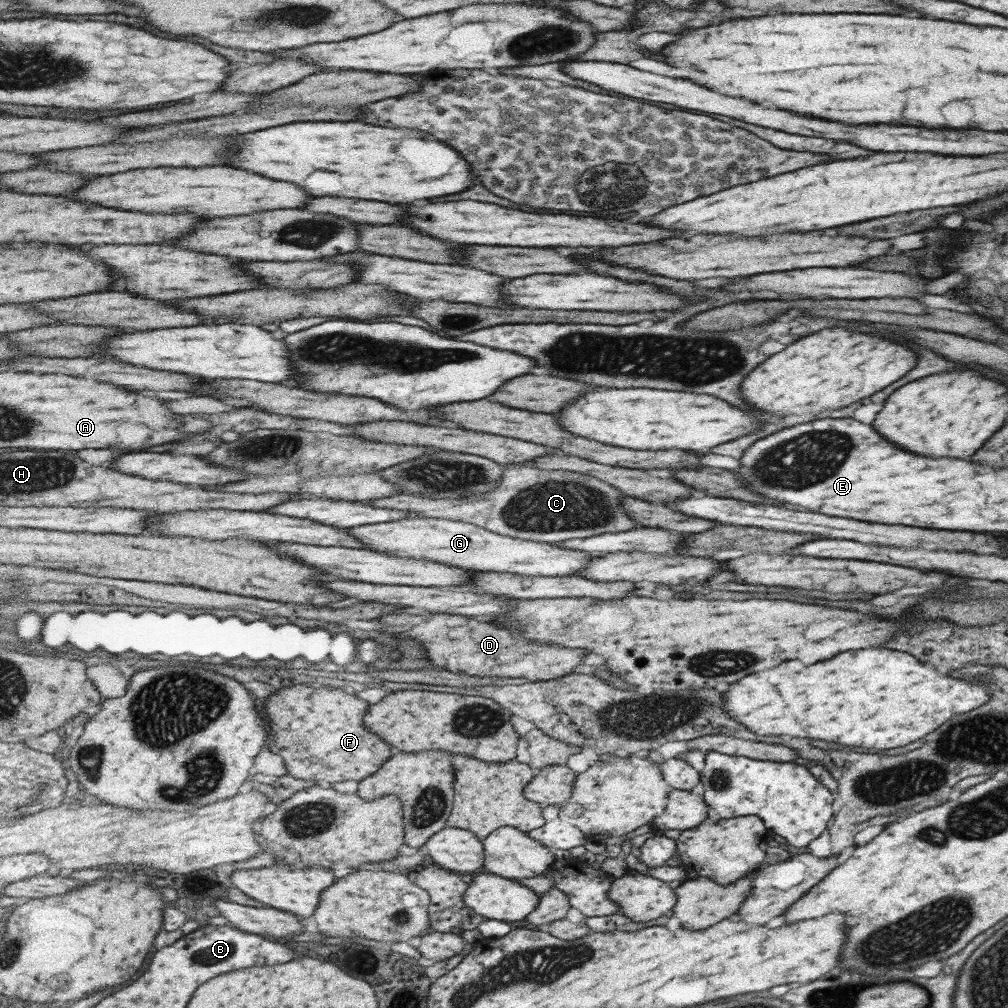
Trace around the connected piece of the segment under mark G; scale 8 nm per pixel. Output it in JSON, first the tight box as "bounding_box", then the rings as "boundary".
{"bounding_box":[348,517,595,576],"boundary":[[[407,517],[396,521],[380,522],[351,527],[348,532],[359,539],[361,543],[367,545],[367,550],[381,552],[382,554],[392,554],[399,558],[416,558],[417,560],[434,560],[434,562],[444,562],[459,568],[478,570],[478,572],[501,572],[509,574],[522,574],[523,576],[565,576],[575,575],[584,569],[595,557],[590,552],[582,550],[571,550],[570,548],[559,547],[559,544],[547,542],[533,542],[515,539],[513,536],[503,536],[491,532],[486,528],[461,522],[460,520],[447,520],[446,518],[425,518]]]}

